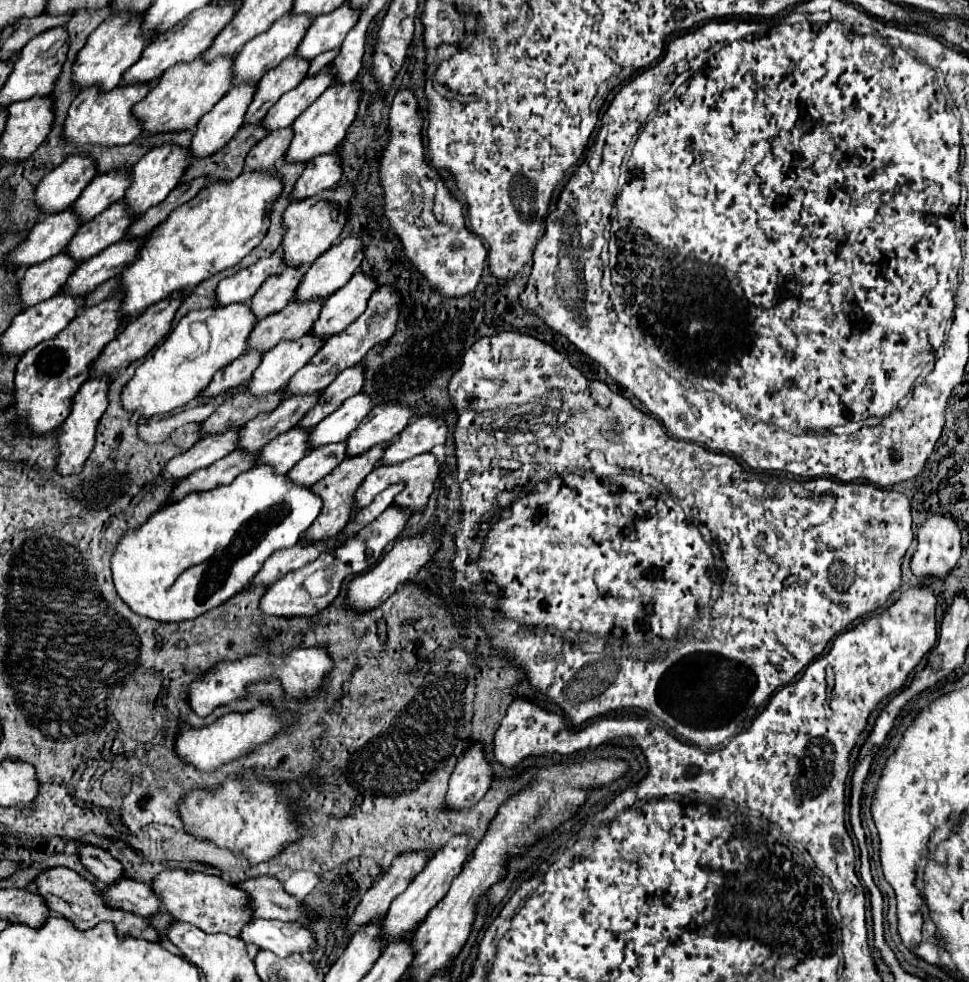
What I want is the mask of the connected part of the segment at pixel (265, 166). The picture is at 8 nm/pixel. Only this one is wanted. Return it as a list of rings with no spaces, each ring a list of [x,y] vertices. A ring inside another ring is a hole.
[[[291,126],[269,132],[263,140],[259,140],[245,160],[245,170],[273,170],[273,164],[283,158],[287,152],[287,144],[291,144]]]

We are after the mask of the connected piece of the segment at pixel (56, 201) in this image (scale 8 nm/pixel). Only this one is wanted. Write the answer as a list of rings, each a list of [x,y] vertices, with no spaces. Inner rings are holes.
[[[71,154],[67,160],[49,172],[35,192],[39,208],[47,214],[69,208],[83,188],[97,176],[97,162],[85,154]]]

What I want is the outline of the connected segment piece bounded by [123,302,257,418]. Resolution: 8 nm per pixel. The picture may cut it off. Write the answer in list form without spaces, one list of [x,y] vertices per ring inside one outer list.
[[[245,302],[193,310],[183,316],[163,344],[137,368],[133,380],[123,390],[123,406],[145,418],[167,414],[193,400],[213,378],[213,374],[245,354],[247,338],[257,318]]]

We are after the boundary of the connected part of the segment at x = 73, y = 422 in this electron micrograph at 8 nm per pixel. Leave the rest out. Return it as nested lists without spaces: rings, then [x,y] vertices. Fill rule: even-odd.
[[[95,376],[95,378],[89,378],[83,384],[83,388],[77,392],[77,396],[73,400],[71,414],[61,424],[61,432],[59,432],[59,452],[61,452],[59,458],[57,458],[57,472],[59,474],[77,474],[83,468],[83,464],[85,464],[89,452],[91,452],[91,446],[95,442],[97,422],[103,416],[107,402],[109,402],[107,400],[109,382],[111,382],[109,376]]]

